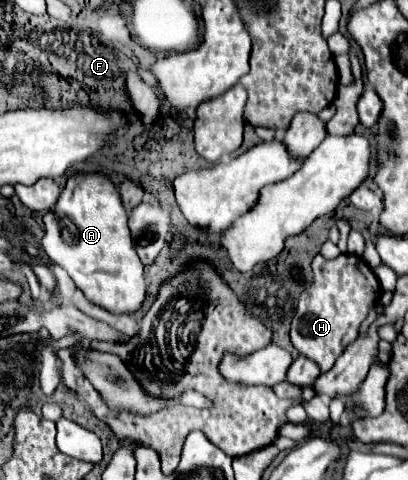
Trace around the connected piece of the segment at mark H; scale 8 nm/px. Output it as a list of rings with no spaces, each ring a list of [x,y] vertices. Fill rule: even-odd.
[[[317,254],[311,266],[313,282],[301,292],[297,302],[291,322],[291,344],[299,354],[315,360],[321,372],[327,372],[333,368],[337,356],[341,356],[347,344],[359,334],[359,326],[369,314],[369,306],[375,304],[381,294],[381,284],[367,262],[355,254],[339,254],[333,260]]]

